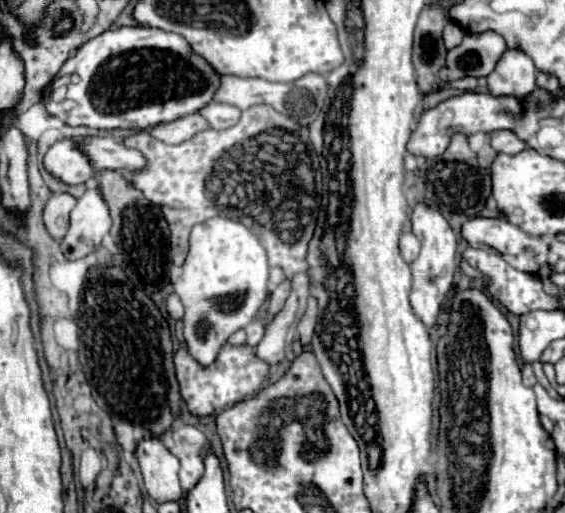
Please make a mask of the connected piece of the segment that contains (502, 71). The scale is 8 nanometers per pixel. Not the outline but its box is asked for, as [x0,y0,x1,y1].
[487,50,537,98]

